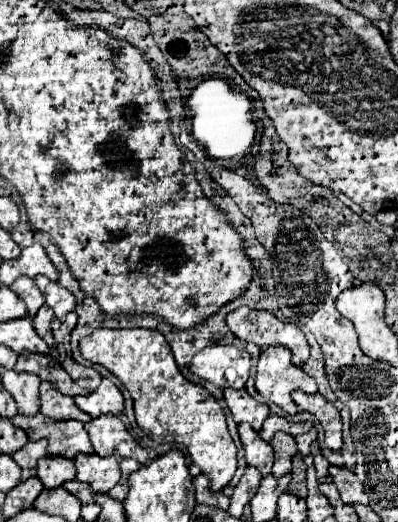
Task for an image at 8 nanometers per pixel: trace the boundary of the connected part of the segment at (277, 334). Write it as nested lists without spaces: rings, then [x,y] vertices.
[[[241,306],[241,308],[237,308],[237,310],[233,310],[233,312],[227,314],[227,328],[229,328],[237,338],[241,338],[241,340],[245,340],[245,342],[253,342],[253,344],[257,344],[257,346],[261,346],[261,348],[275,346],[275,344],[289,348],[289,350],[291,350],[291,362],[293,362],[295,366],[301,366],[301,364],[309,358],[309,344],[307,344],[305,334],[303,334],[297,326],[285,324],[285,322],[277,320],[277,318],[275,318],[271,312],[267,312],[267,310],[251,310],[251,308],[247,308],[247,306]]]

